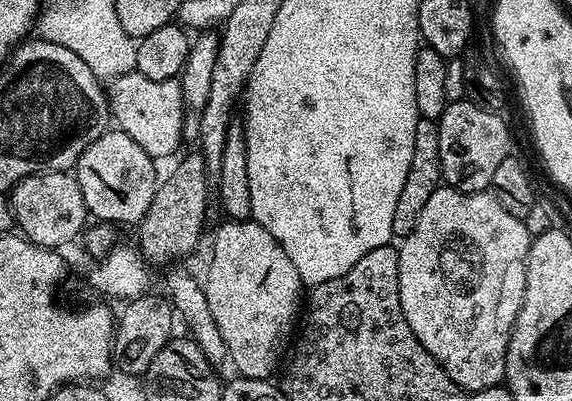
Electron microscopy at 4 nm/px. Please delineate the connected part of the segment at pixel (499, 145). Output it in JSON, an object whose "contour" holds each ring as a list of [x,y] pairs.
{"contour":[[[469,98],[447,103],[436,123],[440,134],[442,179],[449,187],[457,188],[460,192],[484,192],[490,188],[492,174],[496,174],[496,166],[500,166],[500,162],[504,162],[504,158],[511,151],[510,132],[506,129],[505,122],[498,115],[497,111],[476,104]]]}

